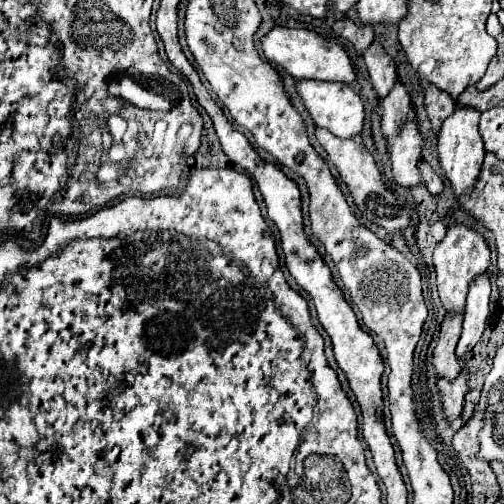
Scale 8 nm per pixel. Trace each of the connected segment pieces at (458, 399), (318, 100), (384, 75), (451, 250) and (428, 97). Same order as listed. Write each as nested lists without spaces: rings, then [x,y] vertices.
[[[461,373],[453,383],[447,379],[439,379],[437,389],[443,403],[443,415],[449,423],[453,423],[463,411],[463,397],[467,393],[467,375]]]
[[[301,79],[301,81],[295,81],[295,89],[297,89],[305,109],[309,111],[309,115],[313,117],[317,127],[325,127],[325,129],[329,129],[333,135],[337,135],[341,139],[349,139],[349,137],[361,133],[363,119],[365,119],[363,101],[349,85],[335,83],[335,81]]]
[[[373,43],[367,53],[363,55],[367,71],[369,71],[369,79],[373,83],[373,89],[377,91],[379,99],[385,99],[385,95],[389,95],[391,87],[397,81],[397,73],[395,73],[395,63],[393,59],[385,53],[385,49],[379,43]]]
[[[453,225],[447,231],[445,239],[435,247],[433,265],[435,265],[437,289],[439,289],[439,299],[443,303],[443,309],[447,313],[459,313],[465,309],[465,295],[467,295],[469,283],[489,269],[491,251],[481,233],[477,233],[465,225]]]
[[[435,85],[425,87],[425,109],[433,127],[433,133],[439,133],[441,123],[455,111],[455,99],[443,91],[439,91]]]

